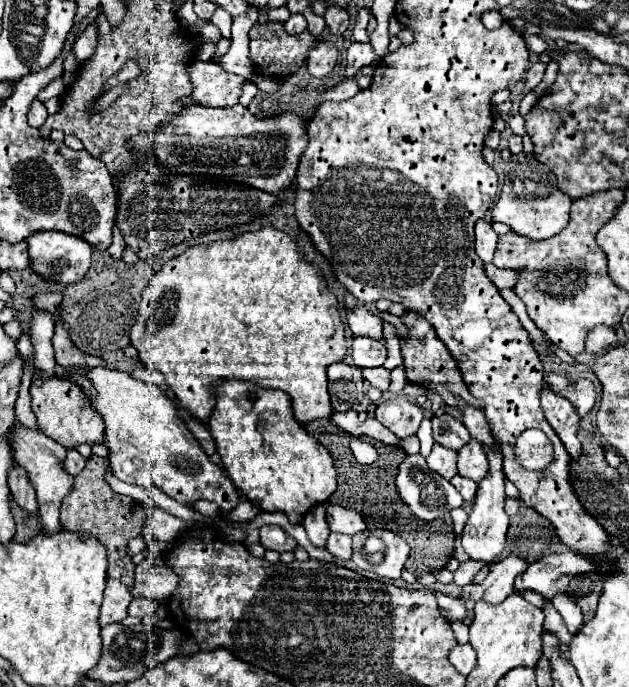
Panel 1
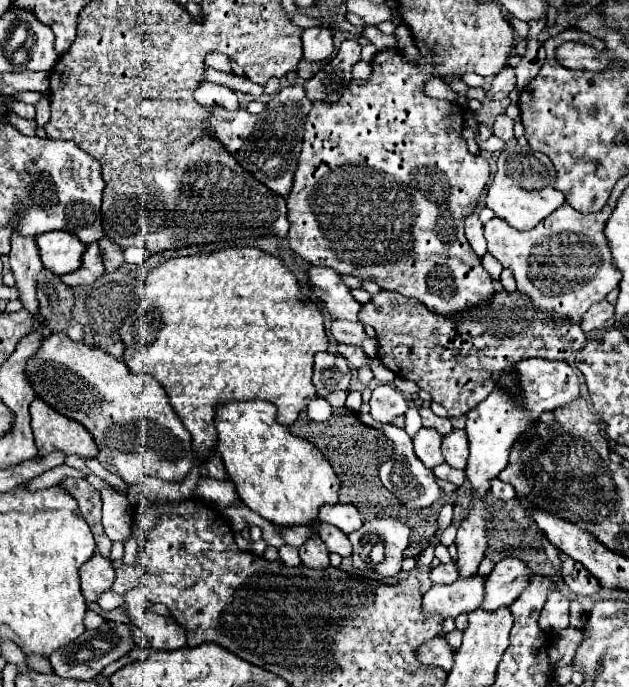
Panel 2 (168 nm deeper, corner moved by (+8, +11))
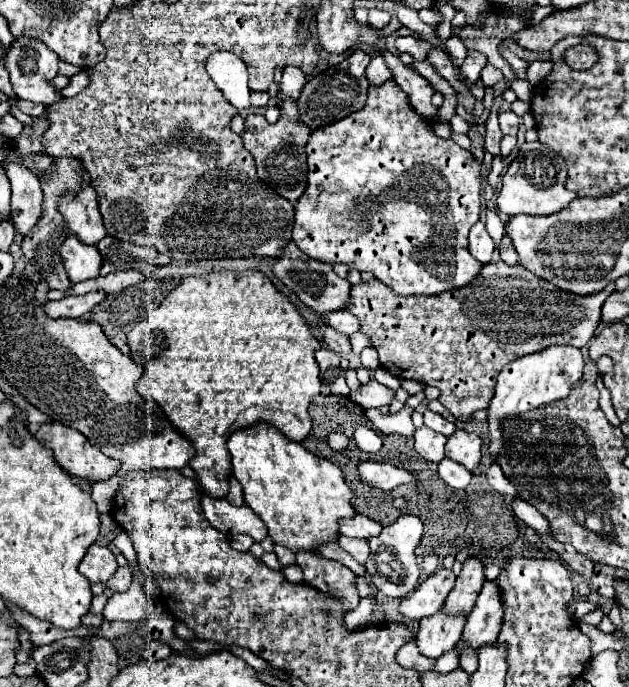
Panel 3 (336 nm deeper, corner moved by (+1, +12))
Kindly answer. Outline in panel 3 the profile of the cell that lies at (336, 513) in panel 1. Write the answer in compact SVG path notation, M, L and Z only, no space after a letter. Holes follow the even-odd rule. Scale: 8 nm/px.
M356 514L352 518L340 520L340 532L344 536L354 536L354 538L370 538L370 536L378 536L378 532L382 530L382 526L374 520L370 520L364 514Z

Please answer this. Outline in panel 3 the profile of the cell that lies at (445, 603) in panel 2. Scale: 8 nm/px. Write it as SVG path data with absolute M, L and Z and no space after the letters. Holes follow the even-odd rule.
M442 610L426 620L420 620L420 628L416 632L416 644L420 652L428 658L440 658L440 654L456 646L464 624L466 616L446 616Z

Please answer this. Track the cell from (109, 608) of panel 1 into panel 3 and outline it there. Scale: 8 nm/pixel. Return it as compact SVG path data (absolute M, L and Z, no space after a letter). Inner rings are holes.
M92 544L84 560L80 562L80 574L86 576L90 584L104 584L116 572L116 568L118 564L114 554L98 544Z

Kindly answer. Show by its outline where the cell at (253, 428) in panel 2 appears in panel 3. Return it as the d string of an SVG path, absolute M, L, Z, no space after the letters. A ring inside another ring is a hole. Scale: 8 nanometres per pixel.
M258 422L258 424L252 424L252 426L246 426L246 428L240 428L240 430L232 432L232 436L228 438L228 450L230 450L230 454L232 454L232 474L234 474L234 478L242 484L246 504L248 504L248 506L262 518L262 522L264 522L266 528L268 528L270 538L272 538L276 544L282 544L282 546L290 548L292 552L296 552L296 550L300 550L300 548L304 548L304 550L316 550L318 544L328 542L328 540L336 540L336 534L338 534L338 520L340 520L340 518L350 518L350 516L354 516L354 508L350 506L352 490L350 490L348 484L344 482L342 470L340 470L336 464L332 464L330 460L320 458L320 456L308 452L300 442L288 440L288 438L286 438L282 432L278 432L272 424L262 424L262 422Z

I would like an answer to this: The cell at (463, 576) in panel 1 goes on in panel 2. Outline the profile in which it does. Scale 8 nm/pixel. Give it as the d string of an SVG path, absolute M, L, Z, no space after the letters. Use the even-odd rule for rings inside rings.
M455 561L453 563L447 563L447 565L437 565L431 569L431 575L429 579L433 581L433 585L447 585L447 583L453 583L457 579L457 573L455 573Z

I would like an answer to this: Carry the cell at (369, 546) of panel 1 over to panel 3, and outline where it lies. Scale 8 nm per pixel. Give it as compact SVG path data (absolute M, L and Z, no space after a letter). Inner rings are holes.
M400 514L396 522L390 526L384 526L382 532L368 540L370 546L370 560L366 560L366 572L368 580L386 596L404 598L408 592L412 592L420 578L420 568L416 564L416 546L422 538L422 522L418 516L412 514Z

